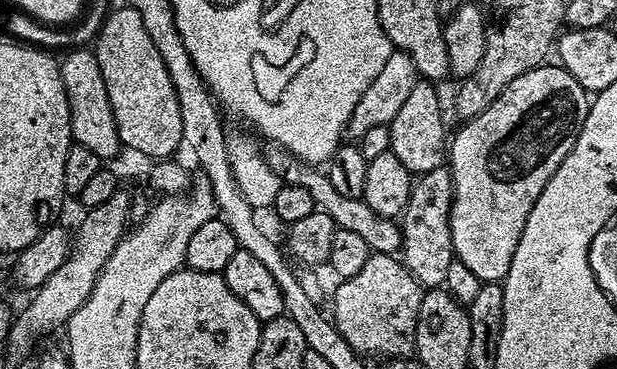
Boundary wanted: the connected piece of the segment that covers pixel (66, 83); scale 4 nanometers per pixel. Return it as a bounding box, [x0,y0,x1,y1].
[60,48,123,160]

